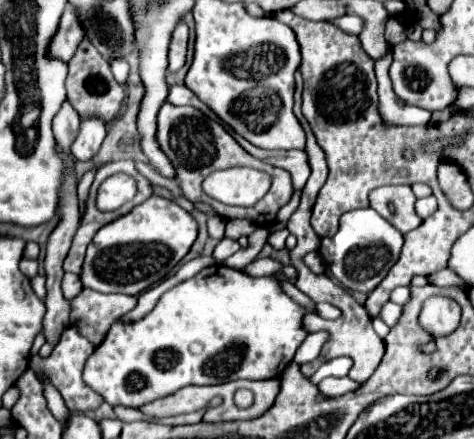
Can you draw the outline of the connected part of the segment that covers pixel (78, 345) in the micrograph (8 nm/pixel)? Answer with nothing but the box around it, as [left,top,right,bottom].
[30,326,104,412]

